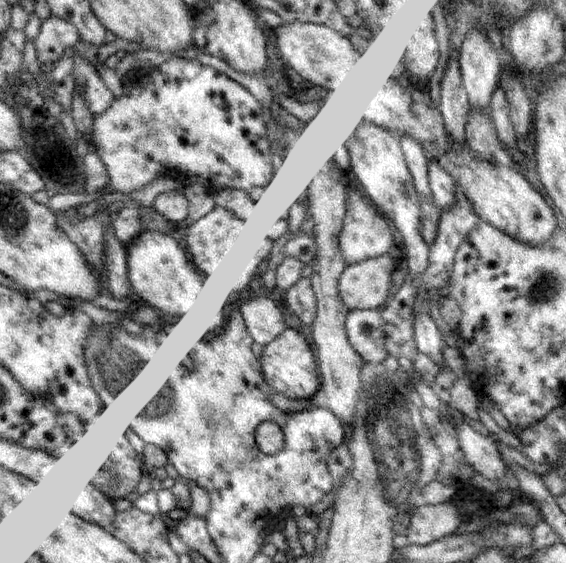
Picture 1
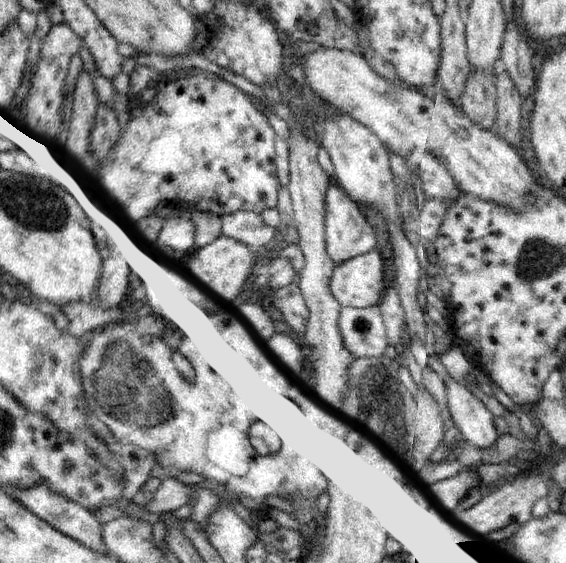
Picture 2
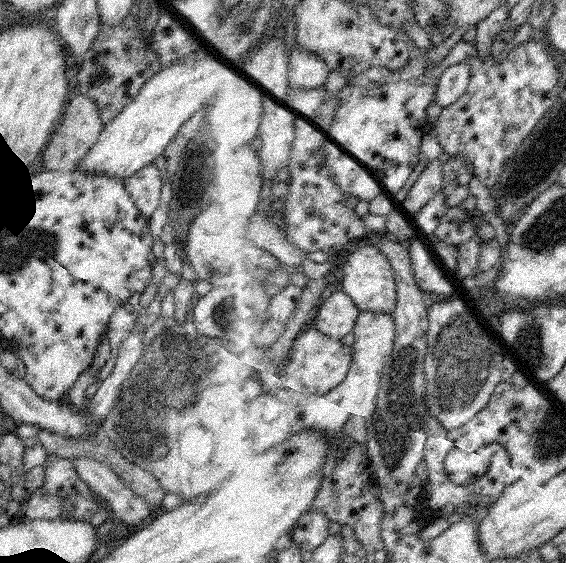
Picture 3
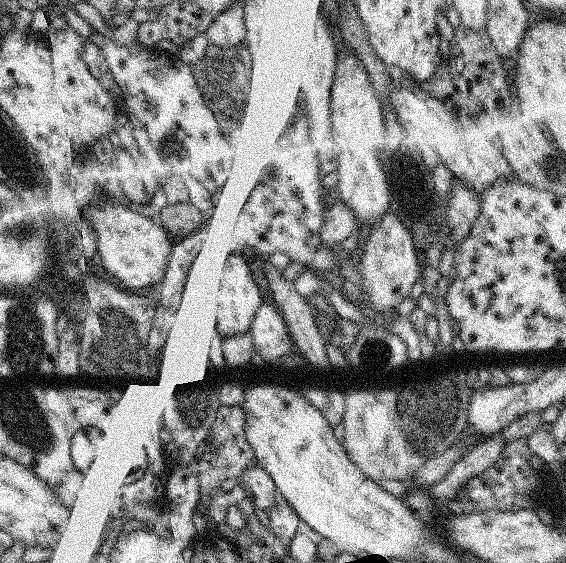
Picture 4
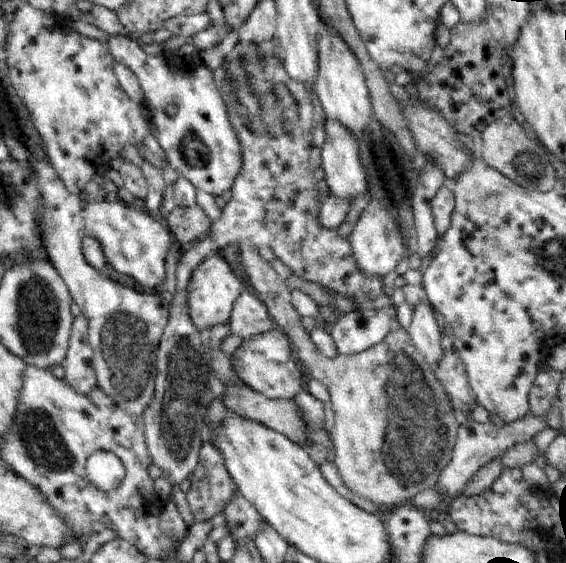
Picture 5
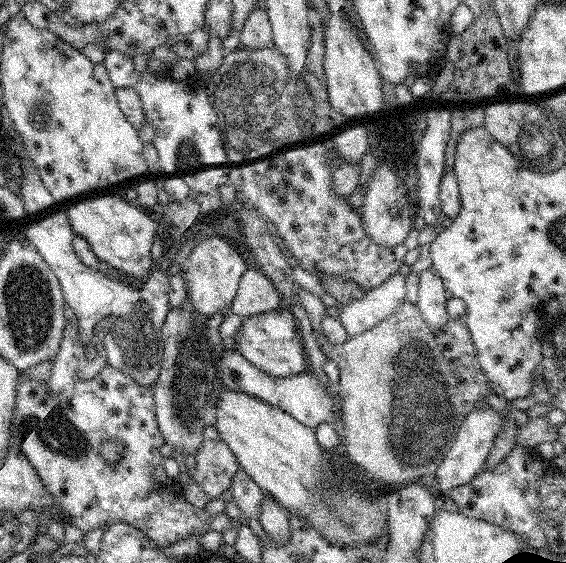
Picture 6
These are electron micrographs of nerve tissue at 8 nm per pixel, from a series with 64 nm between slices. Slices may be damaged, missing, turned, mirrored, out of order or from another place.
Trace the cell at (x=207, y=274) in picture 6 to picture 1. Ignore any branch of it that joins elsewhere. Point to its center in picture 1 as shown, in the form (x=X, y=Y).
(x=217, y=242)

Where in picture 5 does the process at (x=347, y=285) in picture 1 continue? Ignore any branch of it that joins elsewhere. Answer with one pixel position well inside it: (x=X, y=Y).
(x=377, y=244)

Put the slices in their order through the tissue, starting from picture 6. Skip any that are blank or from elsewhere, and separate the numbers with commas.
6, 5, 4, 3, 2, 1

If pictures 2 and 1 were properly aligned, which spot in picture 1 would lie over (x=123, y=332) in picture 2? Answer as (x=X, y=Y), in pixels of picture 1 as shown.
(x=113, y=315)

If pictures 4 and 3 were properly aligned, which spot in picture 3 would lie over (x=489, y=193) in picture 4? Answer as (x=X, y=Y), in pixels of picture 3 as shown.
(x=117, y=173)

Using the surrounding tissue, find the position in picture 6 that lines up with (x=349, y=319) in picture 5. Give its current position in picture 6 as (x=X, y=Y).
(x=354, y=298)

